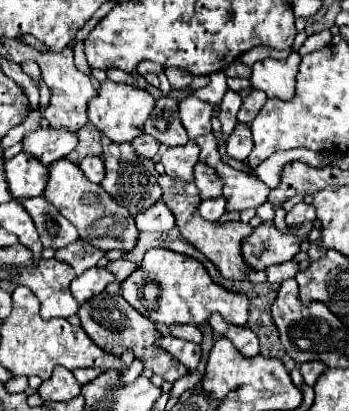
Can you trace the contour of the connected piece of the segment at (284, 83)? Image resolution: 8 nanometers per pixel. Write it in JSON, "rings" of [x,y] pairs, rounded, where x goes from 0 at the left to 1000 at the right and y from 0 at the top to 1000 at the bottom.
{"rings":[[[831,129],[819,144],[756,144],[728,153],[716,202],[768,236],[831,246],[842,236],[860,134]]]}

